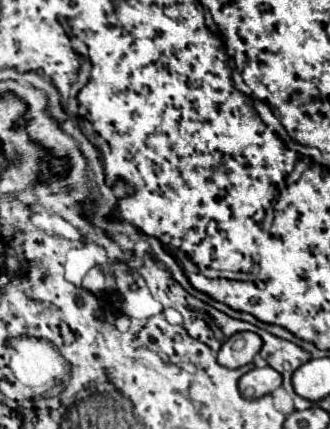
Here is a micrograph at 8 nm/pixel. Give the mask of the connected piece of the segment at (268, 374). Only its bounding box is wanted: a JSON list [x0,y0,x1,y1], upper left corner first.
[239,366,283,398]

